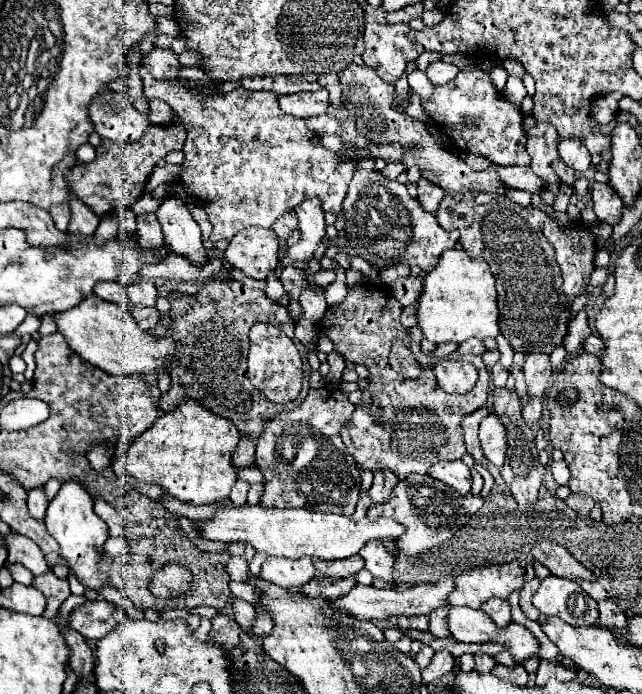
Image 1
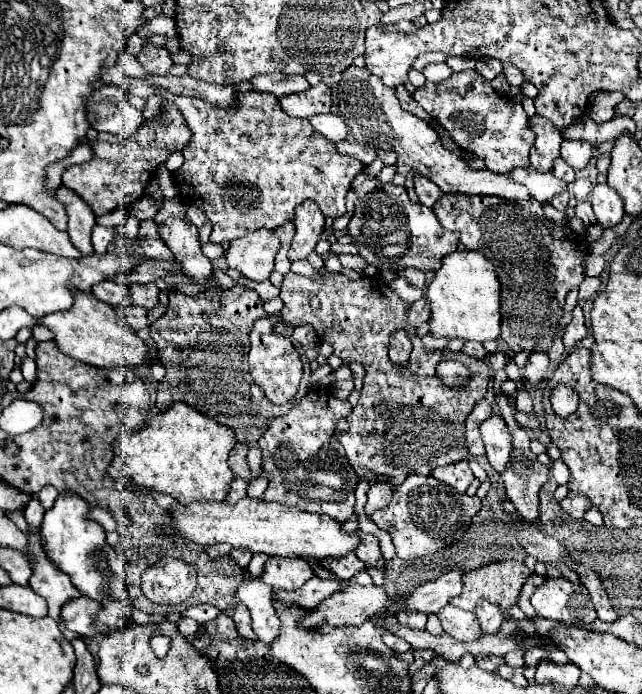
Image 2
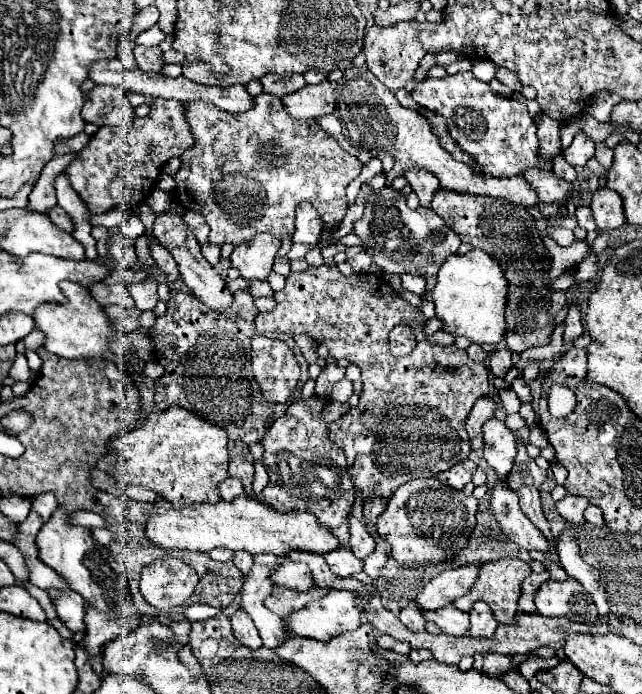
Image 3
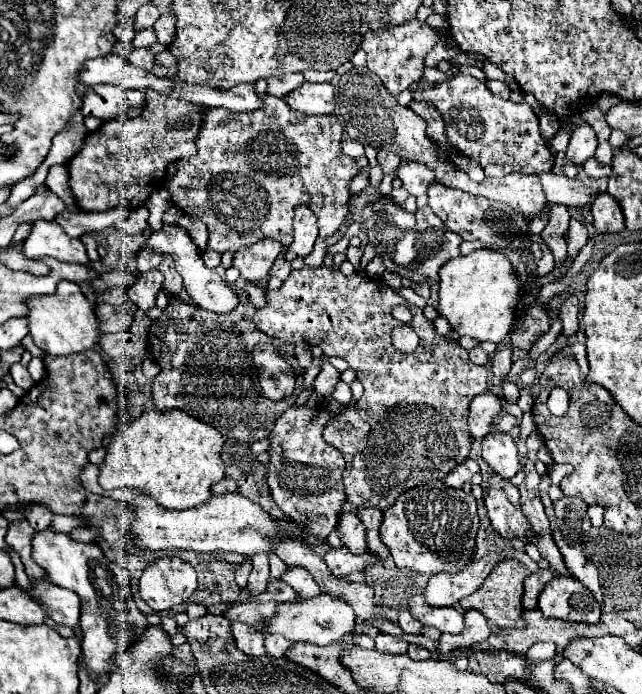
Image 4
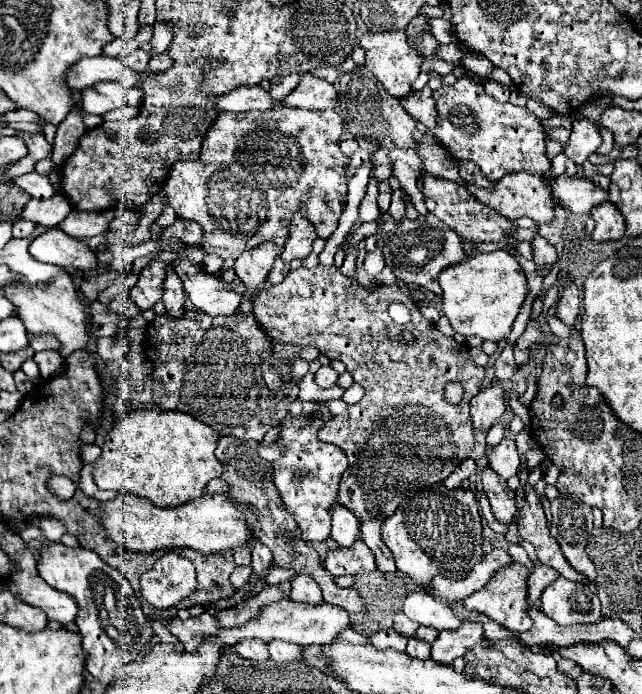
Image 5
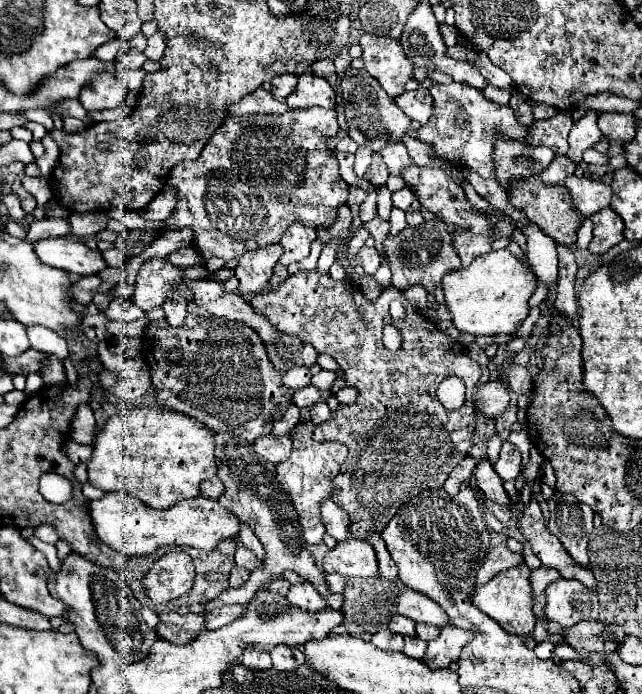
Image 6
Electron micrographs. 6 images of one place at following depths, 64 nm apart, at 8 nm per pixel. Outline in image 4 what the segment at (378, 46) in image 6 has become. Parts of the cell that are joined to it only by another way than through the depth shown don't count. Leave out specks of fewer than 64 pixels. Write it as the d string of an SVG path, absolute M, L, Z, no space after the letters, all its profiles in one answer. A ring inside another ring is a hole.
M414 19L408 24L386 30L368 30L362 38L362 48L366 52L366 66L382 80L386 90L392 96L398 96L402 90L410 88L424 70L424 56L438 44L440 38L426 22Z

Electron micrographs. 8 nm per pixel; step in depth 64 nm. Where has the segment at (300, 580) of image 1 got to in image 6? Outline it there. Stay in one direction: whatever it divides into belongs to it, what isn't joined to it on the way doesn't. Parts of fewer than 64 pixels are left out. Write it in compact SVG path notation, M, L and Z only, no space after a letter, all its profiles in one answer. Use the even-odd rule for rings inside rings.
M304 582L304 584L296 584L290 588L288 596L286 596L294 606L308 610L308 612L318 612L322 608L326 608L326 600L318 594L316 588L312 588L312 584Z

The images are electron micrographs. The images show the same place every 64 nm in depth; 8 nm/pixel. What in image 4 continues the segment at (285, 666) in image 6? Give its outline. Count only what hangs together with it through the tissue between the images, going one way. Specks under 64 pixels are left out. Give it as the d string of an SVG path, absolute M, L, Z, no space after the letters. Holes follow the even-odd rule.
M266 636L266 652L272 658L284 658L284 652L288 652L288 648L292 648L292 644L286 642L282 636Z

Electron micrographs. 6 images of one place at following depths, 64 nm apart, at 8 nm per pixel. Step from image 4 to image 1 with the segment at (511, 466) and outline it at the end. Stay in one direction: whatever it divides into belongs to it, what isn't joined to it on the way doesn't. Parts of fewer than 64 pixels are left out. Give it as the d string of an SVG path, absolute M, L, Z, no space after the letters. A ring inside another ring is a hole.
M490 414L480 422L480 442L484 456L500 468L506 460L506 428L498 416Z

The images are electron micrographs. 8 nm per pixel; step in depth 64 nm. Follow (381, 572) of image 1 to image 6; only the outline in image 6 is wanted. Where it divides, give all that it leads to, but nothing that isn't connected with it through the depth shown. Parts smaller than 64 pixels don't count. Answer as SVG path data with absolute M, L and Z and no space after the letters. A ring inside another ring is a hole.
M330 498L320 504L320 514L322 514L322 524L326 532L334 540L346 540L348 538L348 516L344 516L344 510L336 506Z

